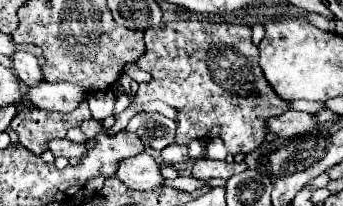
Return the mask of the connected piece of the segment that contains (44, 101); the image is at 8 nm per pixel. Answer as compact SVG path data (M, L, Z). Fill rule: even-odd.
M40 81L40 85L26 89L26 99L32 105L48 111L60 111L60 113L74 111L84 97L86 91L80 85L72 85L72 83Z

